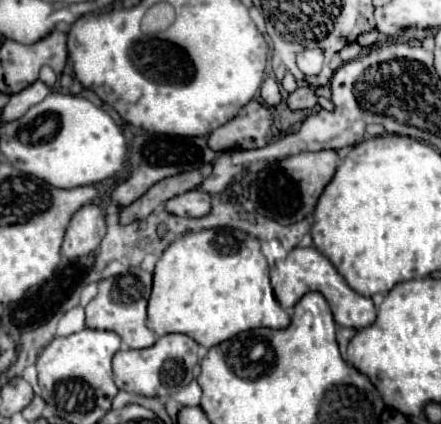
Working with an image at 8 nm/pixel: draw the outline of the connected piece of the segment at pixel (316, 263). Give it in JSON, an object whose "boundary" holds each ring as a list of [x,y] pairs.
{"boundary":[[[296,247],[294,251],[288,253],[288,257],[284,261],[278,261],[274,265],[274,271],[270,273],[272,279],[272,289],[274,295],[278,299],[278,303],[284,309],[290,309],[298,303],[298,299],[308,293],[308,291],[318,291],[326,297],[326,301],[330,303],[330,309],[334,313],[334,321],[342,327],[352,327],[352,329],[364,329],[368,325],[374,323],[376,319],[376,307],[372,303],[370,297],[358,295],[354,289],[348,287],[348,283],[344,281],[344,277],[336,271],[336,267],[330,263],[330,259],[326,259],[320,251],[316,251],[314,247],[302,249]]]}

